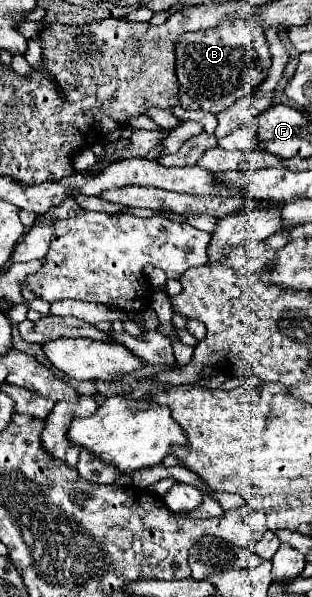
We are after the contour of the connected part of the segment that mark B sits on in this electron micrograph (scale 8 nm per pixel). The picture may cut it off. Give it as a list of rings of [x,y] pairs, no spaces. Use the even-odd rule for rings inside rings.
[[[227,18],[217,28],[185,32],[175,42],[175,56],[175,72],[181,88],[201,106],[201,110],[211,114],[219,114],[235,100],[255,92],[271,66],[265,28],[257,18]]]

